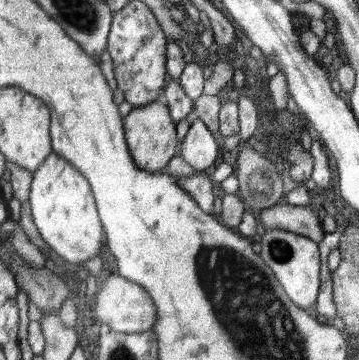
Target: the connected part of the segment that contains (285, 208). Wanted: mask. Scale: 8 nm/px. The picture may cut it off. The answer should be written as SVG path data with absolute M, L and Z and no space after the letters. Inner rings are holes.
M280 203L269 207L260 213L261 222L265 230L286 230L289 233L297 233L308 237L319 244L325 232L317 218L317 212L308 206L295 206L289 203Z

